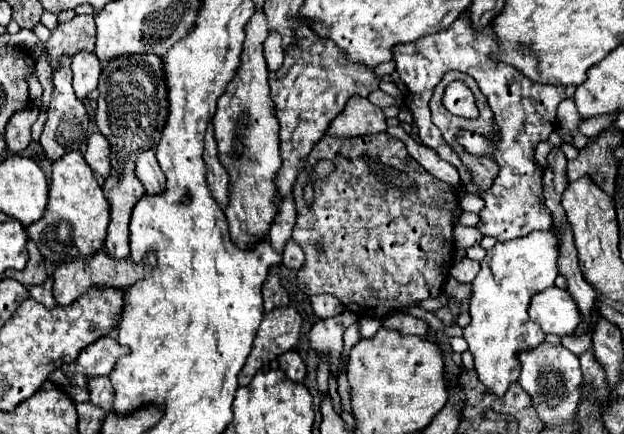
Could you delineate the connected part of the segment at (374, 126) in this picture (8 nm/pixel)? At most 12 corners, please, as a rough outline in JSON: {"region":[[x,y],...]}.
{"region":[[352,97],[328,127],[336,137],[386,131],[384,111]]}

